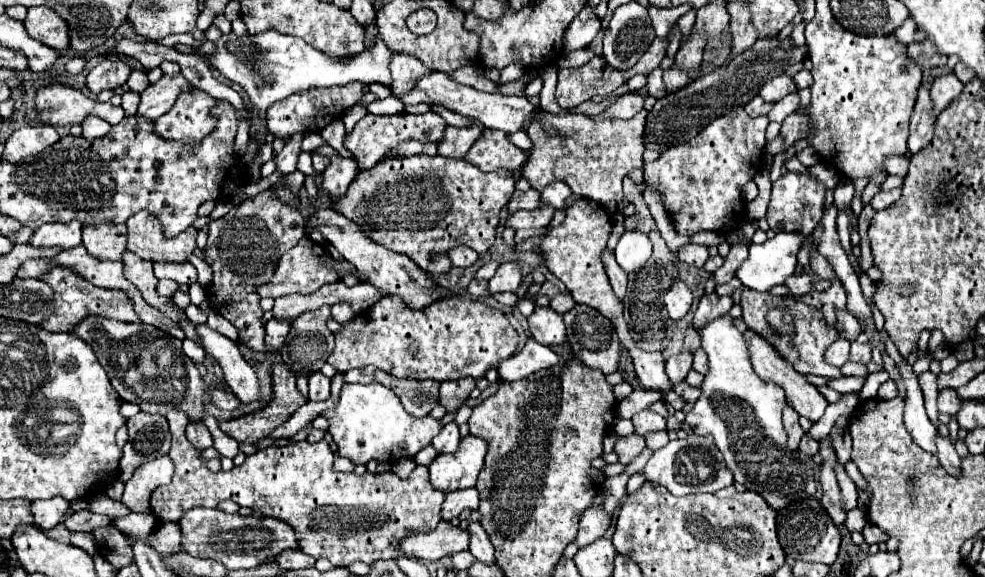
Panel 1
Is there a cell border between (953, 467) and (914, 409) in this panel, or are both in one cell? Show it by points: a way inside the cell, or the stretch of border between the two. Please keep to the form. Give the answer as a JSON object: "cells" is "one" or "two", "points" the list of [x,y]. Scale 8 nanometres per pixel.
{"cells":"two","points":[[936,454],[936,446],[934,446],[934,440],[936,439],[936,434],[938,432]]}

